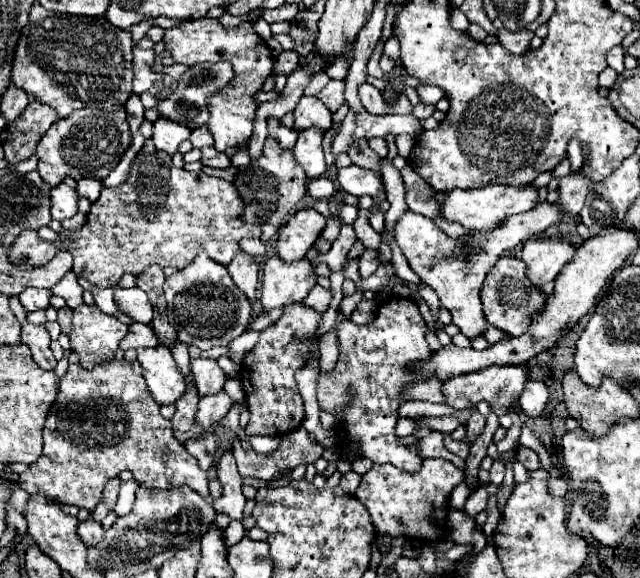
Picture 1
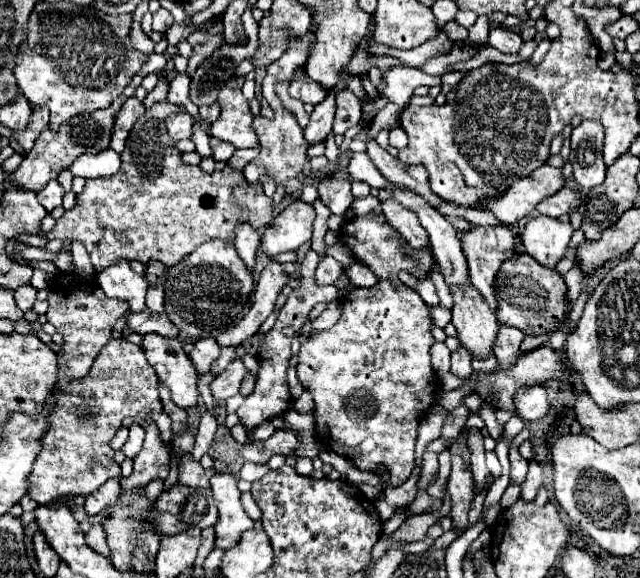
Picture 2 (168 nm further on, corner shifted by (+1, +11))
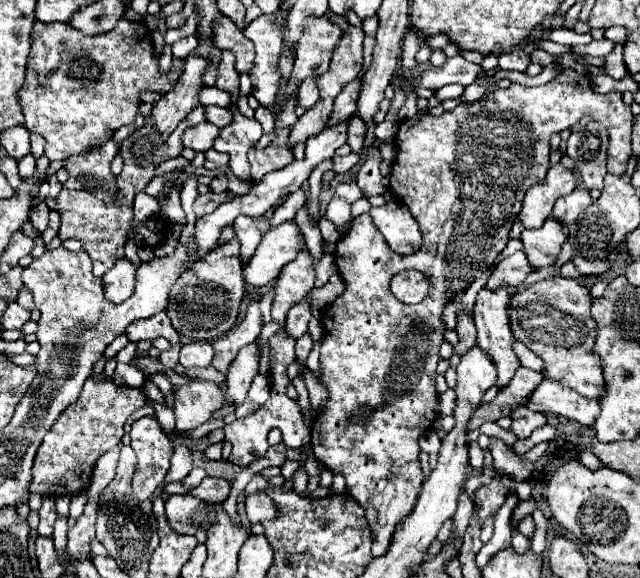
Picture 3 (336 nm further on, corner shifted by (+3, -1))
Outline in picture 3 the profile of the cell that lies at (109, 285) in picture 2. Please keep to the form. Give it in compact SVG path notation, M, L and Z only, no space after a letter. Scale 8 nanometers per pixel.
M127 258L117 260L115 266L103 276L103 284L107 300L113 304L125 302L135 288L135 266Z

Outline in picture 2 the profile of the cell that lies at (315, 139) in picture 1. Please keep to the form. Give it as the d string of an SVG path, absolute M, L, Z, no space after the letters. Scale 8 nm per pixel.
M327 94L327 100L317 104L315 110L311 112L309 124L303 130L303 138L307 140L307 144L319 144L331 132L333 116L335 116L335 102L333 100L335 98L331 94Z

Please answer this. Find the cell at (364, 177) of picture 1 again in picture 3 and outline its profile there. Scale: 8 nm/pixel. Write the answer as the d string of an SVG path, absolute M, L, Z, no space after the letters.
M459 314L457 316L457 336L459 336L459 342L455 346L455 354L463 356L469 348L475 346L475 324L473 324L473 318L469 314Z

